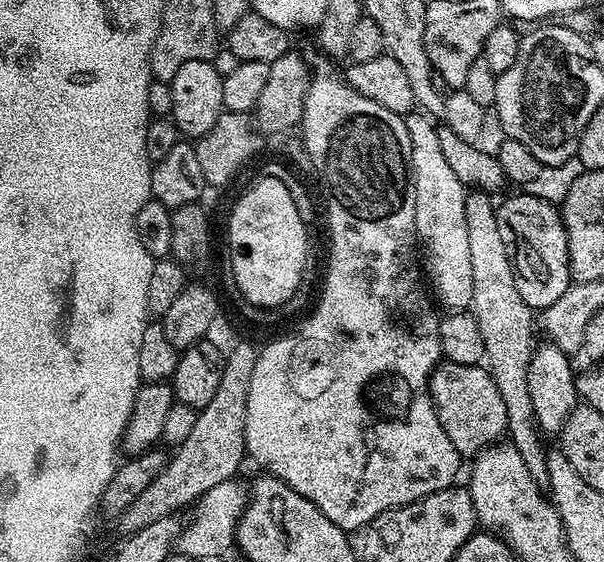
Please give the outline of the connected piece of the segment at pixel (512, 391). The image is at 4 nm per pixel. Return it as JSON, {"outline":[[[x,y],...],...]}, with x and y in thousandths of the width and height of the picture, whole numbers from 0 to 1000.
{"outline":[[[780,338],[770,347],[770,384],[773,391],[773,436],[780,456],[780,505],[783,507],[783,541],[780,555],[793,577],[803,621],[801,642],[810,667],[833,705],[833,721],[839,724],[839,786],[866,811],[866,826],[879,854],[899,875],[909,870],[906,847],[904,799],[896,797],[892,762],[882,747],[879,698],[873,698],[873,655],[886,621],[886,553],[859,527],[853,512],[853,491],[839,441],[826,427],[823,367],[805,340]]]}

